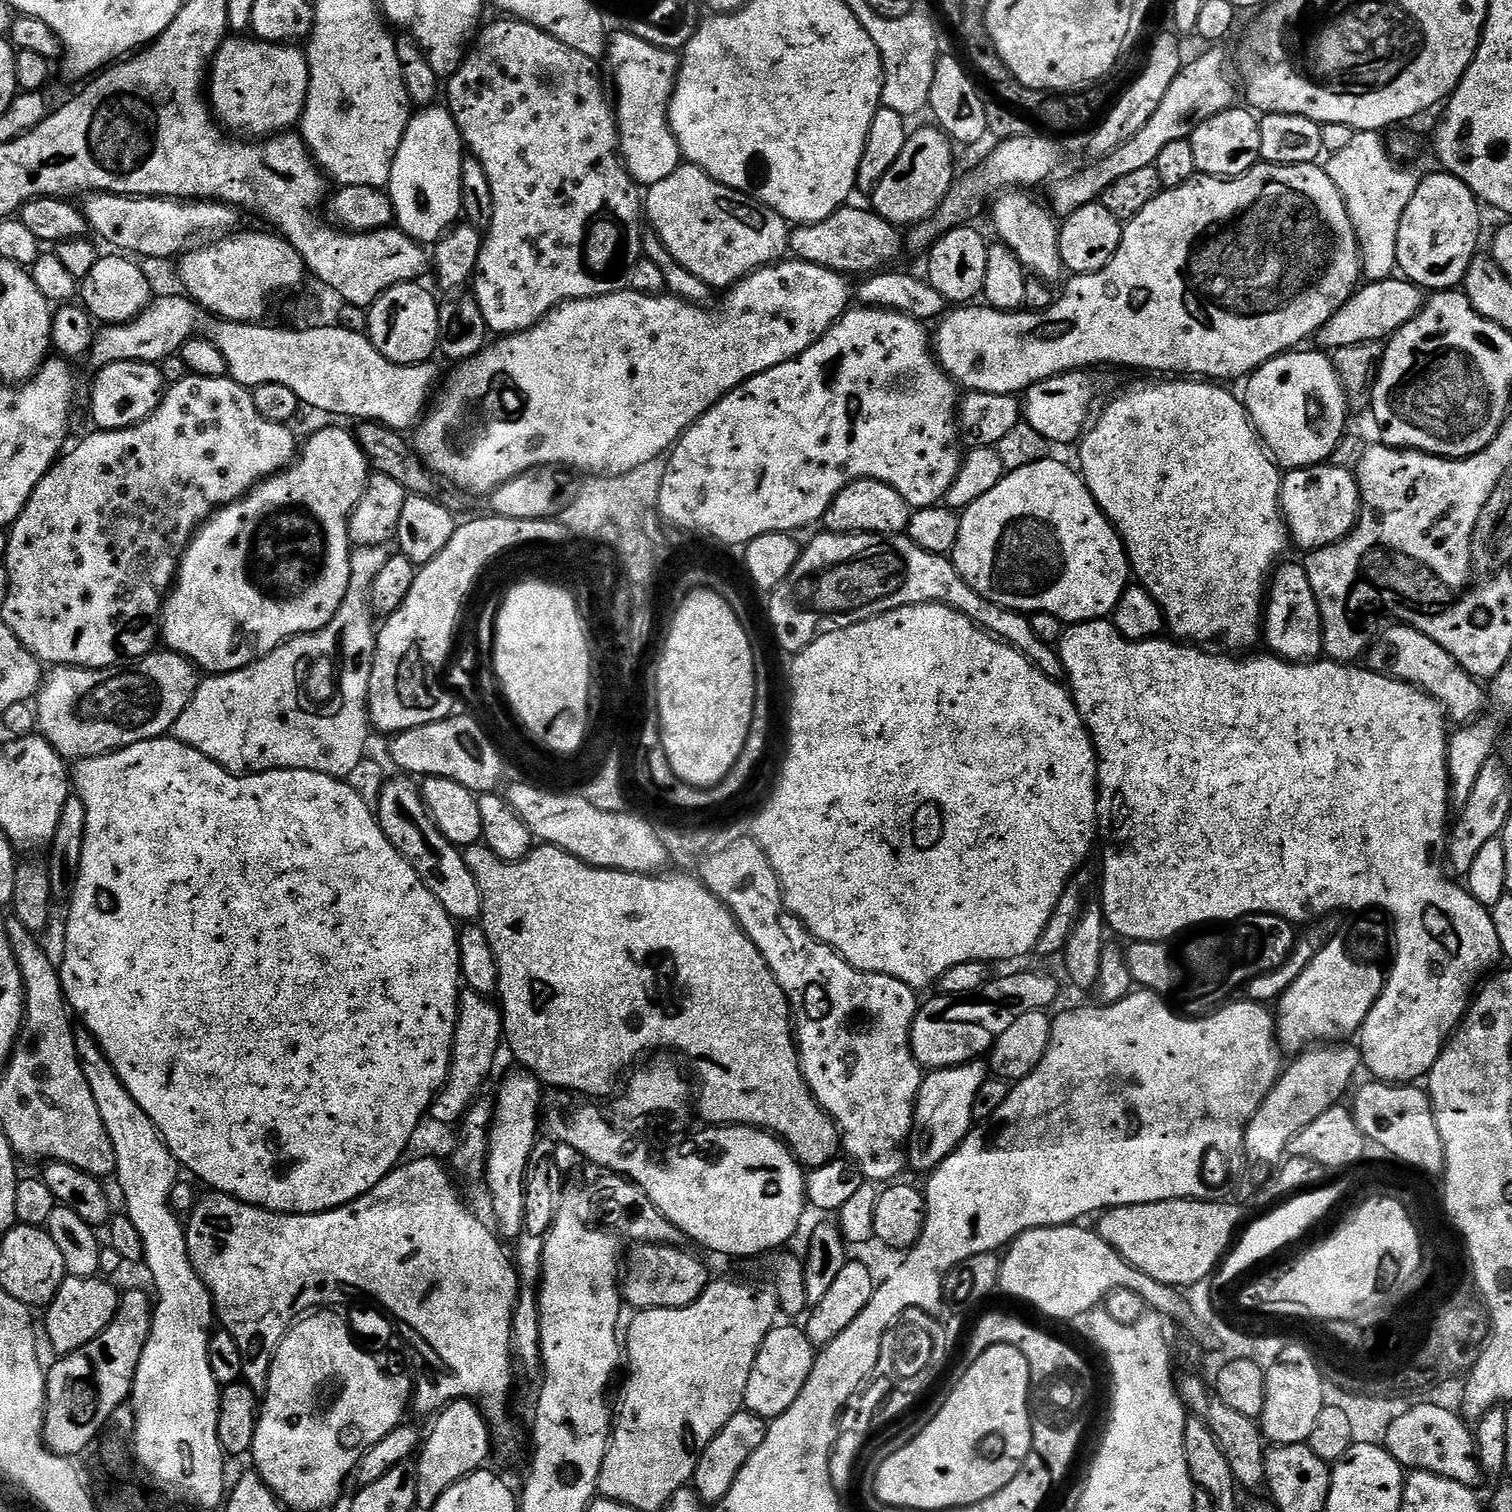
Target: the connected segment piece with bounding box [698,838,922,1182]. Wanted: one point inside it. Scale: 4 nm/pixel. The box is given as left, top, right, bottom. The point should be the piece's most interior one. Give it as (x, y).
(853, 1029)

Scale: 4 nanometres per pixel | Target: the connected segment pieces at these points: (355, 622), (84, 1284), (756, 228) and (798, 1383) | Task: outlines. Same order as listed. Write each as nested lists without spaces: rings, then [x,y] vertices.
[[[373,473],[369,477],[368,486],[363,494],[363,498],[359,500],[358,506],[352,511],[351,517],[348,520],[348,538],[357,548],[353,551],[350,558],[350,586],[348,587],[346,598],[338,610],[338,614],[334,614],[332,621],[322,630],[310,632],[307,636],[295,636],[292,640],[287,640],[286,643],[278,645],[269,656],[263,656],[262,659],[256,660],[253,664],[246,666],[242,670],[212,674],[207,678],[201,679],[200,685],[196,688],[194,698],[190,698],[186,710],[182,710],[182,714],[178,714],[178,722],[174,722],[170,733],[171,739],[182,742],[194,750],[198,750],[198,754],[206,754],[206,758],[210,758],[218,766],[222,766],[227,772],[233,774],[255,774],[258,772],[275,772],[278,768],[297,768],[298,770],[321,772],[327,776],[346,778],[350,774],[350,770],[354,770],[354,766],[358,766],[358,762],[366,759],[367,752],[364,751],[368,748],[368,732],[370,733],[368,691],[370,690],[370,670],[374,666],[376,633],[378,631],[377,625],[375,623],[372,625],[374,613],[372,611],[370,593],[372,583],[376,581],[378,570],[382,570],[382,566],[386,566],[390,555],[389,549],[384,549],[382,545],[387,541],[389,543],[395,537],[398,521],[407,497],[408,493],[405,488],[396,479],[389,478],[380,473]]]
[[[77,1276],[65,1278],[58,1294],[43,1313],[44,1332],[48,1335],[49,1346],[56,1351],[55,1355],[69,1356],[74,1350],[86,1346],[86,1342],[98,1338],[98,1334],[102,1334],[102,1330],[110,1326],[110,1322],[119,1312],[120,1298],[121,1293],[107,1279]]]
[[[687,162],[670,178],[647,189],[646,220],[672,257],[713,290],[727,290],[759,268],[783,261],[790,252],[787,220],[746,194],[714,182],[710,174]]]
[[[778,1324],[772,1328],[759,1348],[758,1358],[751,1370],[744,1395],[745,1409],[767,1420],[780,1417],[797,1400],[813,1369],[815,1357],[816,1349],[809,1342],[803,1327]]]

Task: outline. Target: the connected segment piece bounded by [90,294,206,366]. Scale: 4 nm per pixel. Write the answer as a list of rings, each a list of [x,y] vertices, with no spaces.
[[[187,295],[164,296],[153,299],[148,309],[129,324],[114,324],[103,329],[104,333],[95,337],[90,353],[90,360],[96,366],[112,364],[116,360],[142,360],[159,362],[167,356],[175,356],[188,340],[204,324],[205,313],[199,304]]]

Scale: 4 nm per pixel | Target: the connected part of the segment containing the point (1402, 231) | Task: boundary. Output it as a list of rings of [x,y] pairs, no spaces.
[[[1436,170],[1433,176],[1425,175],[1414,190],[1414,198],[1410,198],[1410,206],[1406,206],[1406,214],[1402,214],[1402,222],[1398,226],[1396,267],[1403,279],[1411,280],[1421,290],[1459,289],[1463,285],[1466,270],[1470,270],[1470,262],[1478,254],[1479,248],[1476,247],[1480,244],[1480,208],[1481,201],[1456,176],[1443,170]]]

